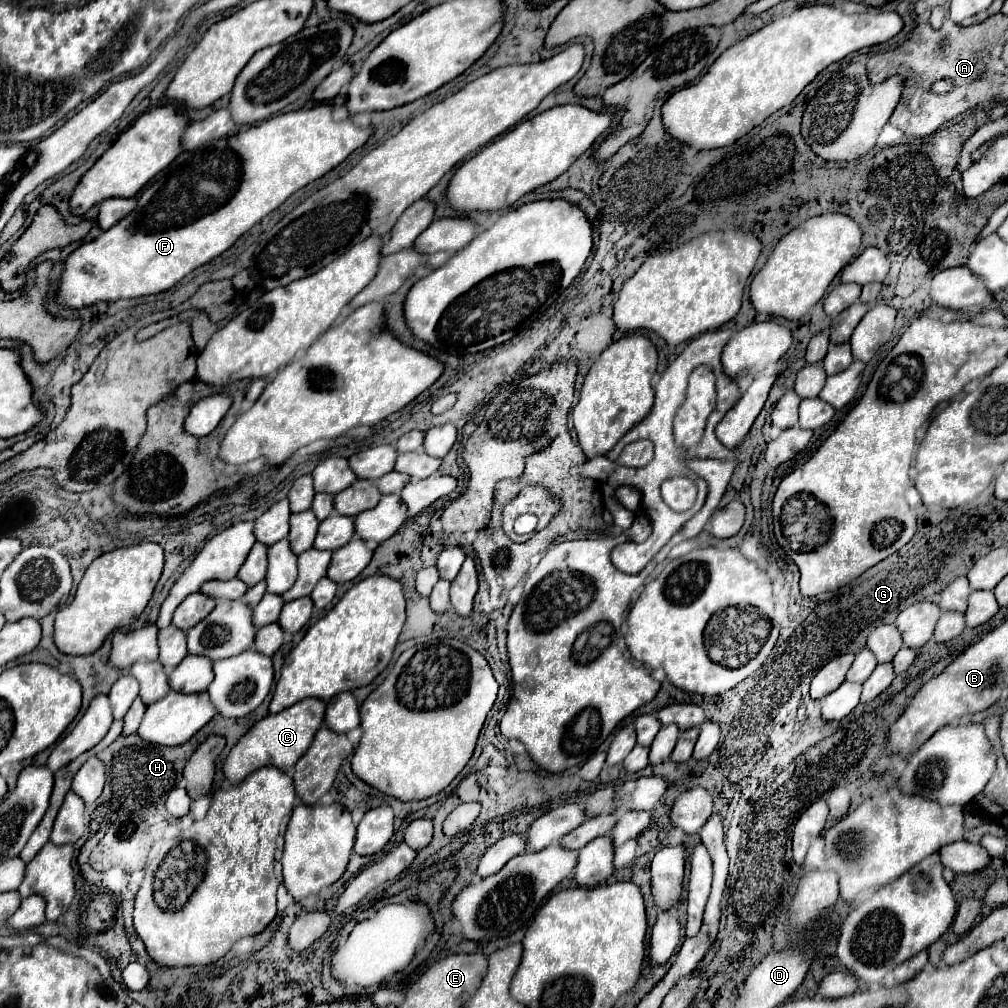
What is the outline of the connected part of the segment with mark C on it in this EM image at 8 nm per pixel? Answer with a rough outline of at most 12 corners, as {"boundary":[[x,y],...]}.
{"boundary":[[316,697],[260,719],[230,751],[224,775],[282,771],[310,747]]}

